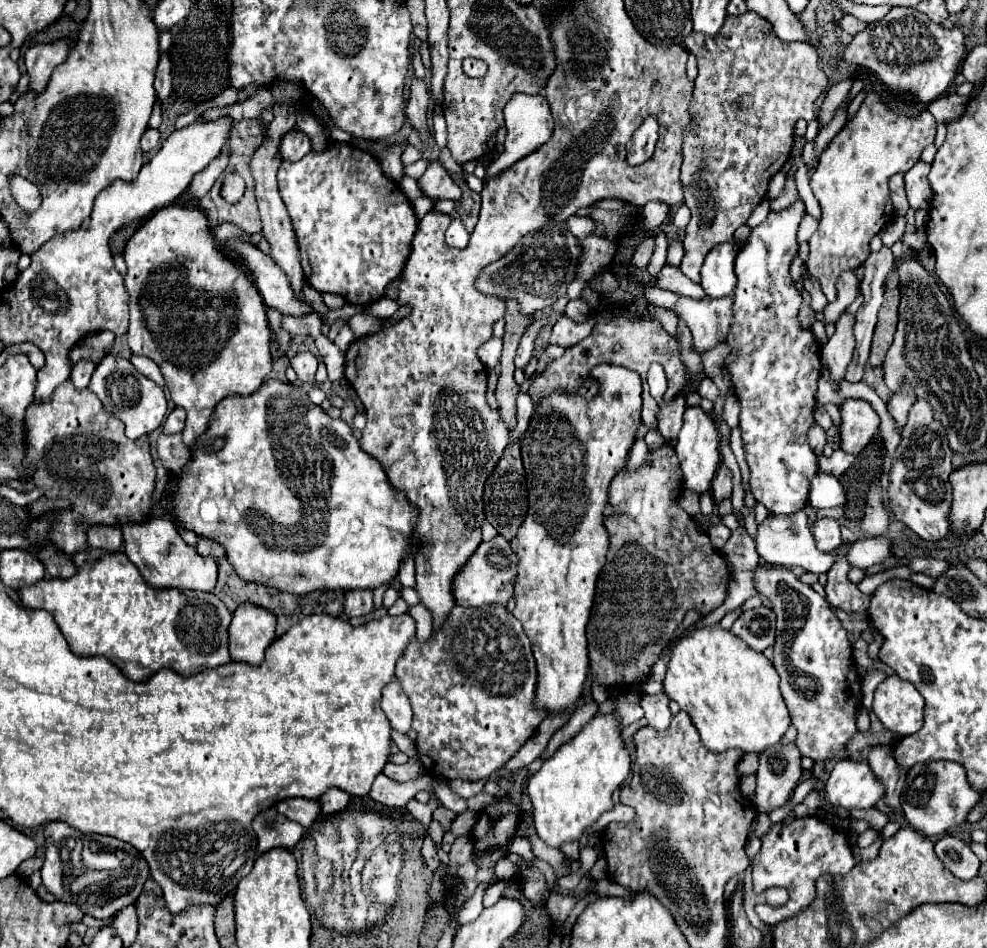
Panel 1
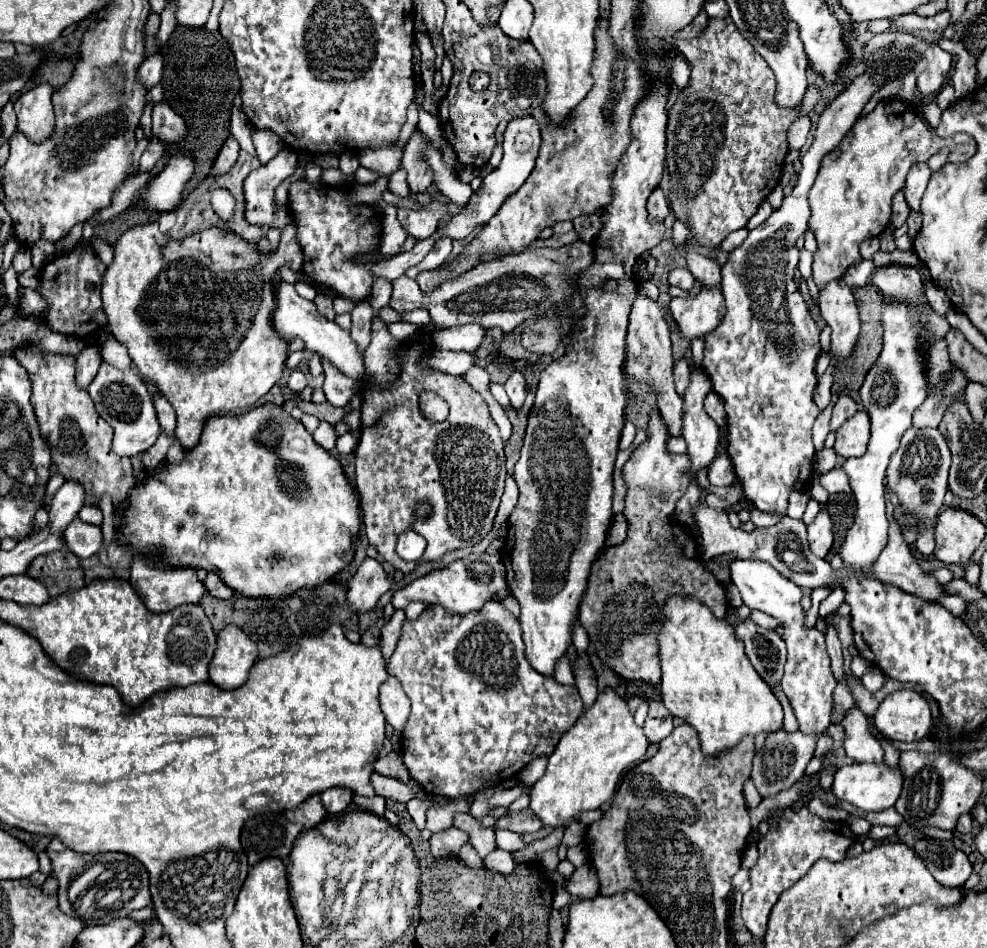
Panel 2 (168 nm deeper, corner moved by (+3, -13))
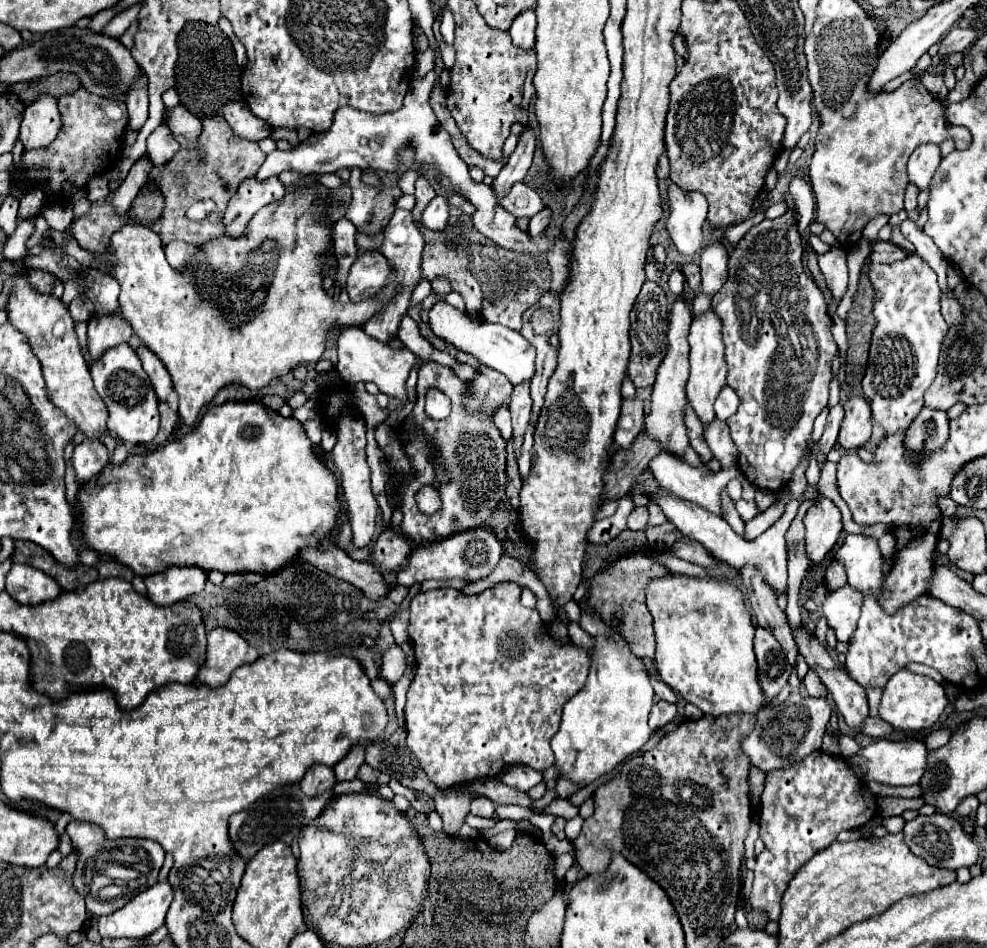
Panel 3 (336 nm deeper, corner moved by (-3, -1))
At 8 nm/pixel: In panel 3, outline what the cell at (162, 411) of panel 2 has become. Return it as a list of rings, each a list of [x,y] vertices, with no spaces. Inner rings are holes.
[[[138,346],[138,358],[142,360],[142,366],[146,370],[146,374],[150,376],[152,380],[152,386],[158,394],[160,400],[166,400],[166,396],[170,394],[172,390],[172,380],[170,380],[170,374],[166,372],[166,366],[158,360],[158,356],[154,356],[154,352],[150,352],[146,346]]]

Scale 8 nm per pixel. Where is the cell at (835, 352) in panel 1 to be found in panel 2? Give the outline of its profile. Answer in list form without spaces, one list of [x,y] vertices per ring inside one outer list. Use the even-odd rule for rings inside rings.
[[[842,278],[834,280],[820,292],[820,312],[826,324],[832,328],[830,356],[846,360],[852,356],[860,334],[860,318],[854,294]]]

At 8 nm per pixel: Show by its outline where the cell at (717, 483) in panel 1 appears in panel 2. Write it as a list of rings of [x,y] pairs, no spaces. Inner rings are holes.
[[[718,454],[708,466],[708,480],[712,486],[730,486],[734,482],[734,468],[728,454]]]

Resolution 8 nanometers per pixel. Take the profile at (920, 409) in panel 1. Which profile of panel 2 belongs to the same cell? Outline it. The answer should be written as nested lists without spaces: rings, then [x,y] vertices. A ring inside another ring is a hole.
[[[954,368],[952,382],[948,382],[942,388],[936,388],[932,394],[928,394],[928,398],[922,402],[922,406],[914,412],[912,426],[914,428],[936,428],[944,416],[946,406],[952,400],[964,398],[966,384],[968,384],[968,380],[964,378],[964,374],[960,374],[960,370]]]

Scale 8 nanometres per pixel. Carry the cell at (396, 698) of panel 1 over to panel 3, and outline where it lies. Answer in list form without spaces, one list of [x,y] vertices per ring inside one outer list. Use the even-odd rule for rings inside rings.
[[[398,644],[388,648],[382,656],[382,674],[388,682],[398,682],[406,670],[406,656]]]

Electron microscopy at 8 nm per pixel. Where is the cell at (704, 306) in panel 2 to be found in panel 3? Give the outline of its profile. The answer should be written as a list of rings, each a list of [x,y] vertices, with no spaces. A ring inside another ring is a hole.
[[[720,240],[708,242],[700,254],[702,270],[702,290],[706,294],[716,294],[728,278],[728,252]]]

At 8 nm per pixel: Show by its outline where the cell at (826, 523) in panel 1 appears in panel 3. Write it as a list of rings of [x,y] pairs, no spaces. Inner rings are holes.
[[[818,496],[804,516],[806,526],[806,552],[814,564],[822,564],[826,554],[834,548],[840,532],[840,510],[832,500]]]

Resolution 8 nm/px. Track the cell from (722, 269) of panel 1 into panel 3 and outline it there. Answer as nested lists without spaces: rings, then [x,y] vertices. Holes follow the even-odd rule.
[[[668,182],[668,220],[666,228],[682,254],[702,250],[702,224],[708,214],[706,198],[700,192],[684,192],[674,182]]]

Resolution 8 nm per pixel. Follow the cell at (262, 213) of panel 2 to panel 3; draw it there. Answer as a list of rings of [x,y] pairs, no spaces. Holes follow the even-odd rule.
[[[254,178],[244,180],[224,212],[224,236],[240,238],[250,218],[260,208],[282,200],[284,192],[286,188],[280,180],[266,180],[266,184],[254,184]]]

